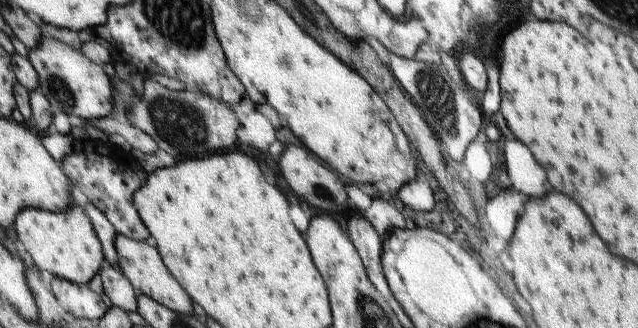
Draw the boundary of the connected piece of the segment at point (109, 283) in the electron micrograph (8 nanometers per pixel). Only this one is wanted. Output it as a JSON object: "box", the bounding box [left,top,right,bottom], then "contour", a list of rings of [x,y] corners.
{"box":[101,261,139,311],"contour":[[[106,261],[101,272],[105,292],[112,298],[113,304],[122,306],[127,311],[137,311],[139,297],[133,282],[120,266]]]}

